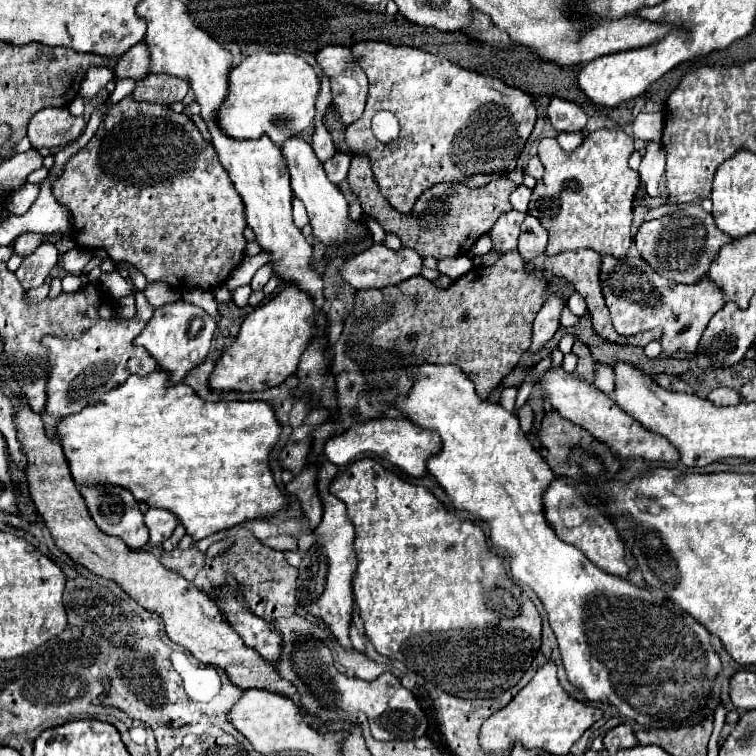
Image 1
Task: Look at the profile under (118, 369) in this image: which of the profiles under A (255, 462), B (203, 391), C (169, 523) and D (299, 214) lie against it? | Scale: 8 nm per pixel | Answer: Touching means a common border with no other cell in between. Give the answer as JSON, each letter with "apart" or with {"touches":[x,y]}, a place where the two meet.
{"A":{"touches":[108,391]},"B":"apart","C":"apart","D":"apart"}

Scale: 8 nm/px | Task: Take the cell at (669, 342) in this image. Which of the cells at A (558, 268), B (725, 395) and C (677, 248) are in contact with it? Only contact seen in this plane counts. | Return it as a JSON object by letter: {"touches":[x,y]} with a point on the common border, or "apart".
{"A":{"touches":[609,311]},"B":"apart","C":{"touches":[667,277]}}

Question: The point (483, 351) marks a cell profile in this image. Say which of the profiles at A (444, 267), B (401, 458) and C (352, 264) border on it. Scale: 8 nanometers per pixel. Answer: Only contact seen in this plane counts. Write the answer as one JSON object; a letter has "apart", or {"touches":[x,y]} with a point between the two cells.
{"A":{"touches":[462,275]},"B":{"touches":[361,423]},"C":{"touches":[387,285]}}

